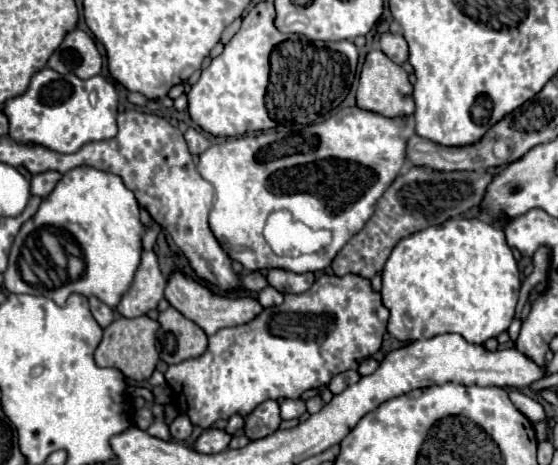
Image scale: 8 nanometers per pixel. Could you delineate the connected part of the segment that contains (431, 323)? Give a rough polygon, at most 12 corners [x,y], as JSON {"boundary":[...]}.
{"boundary":[[449,220],[383,268],[387,330],[483,344],[521,276],[505,232]]}

